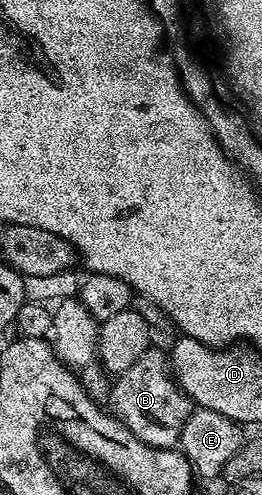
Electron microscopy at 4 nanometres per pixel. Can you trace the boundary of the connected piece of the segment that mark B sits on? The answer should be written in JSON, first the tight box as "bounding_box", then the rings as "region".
{"bounding_box":[110,348,194,450],"region":[[[150,348],[126,372],[122,372],[112,383],[110,399],[111,413],[115,414],[138,440],[160,450],[171,450],[179,443],[180,433],[186,420],[192,415],[194,403],[181,390],[170,369],[170,358],[156,348]]]}

